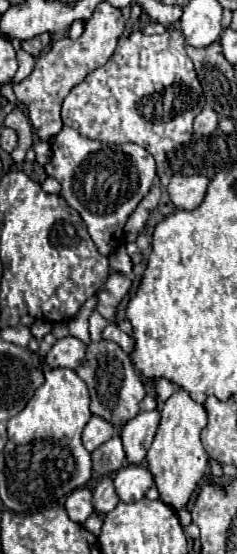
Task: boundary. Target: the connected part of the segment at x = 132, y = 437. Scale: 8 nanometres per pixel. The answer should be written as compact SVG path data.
M142 411L122 429L122 443L126 451L126 461L140 465L146 459L146 453L152 445L160 423L160 411Z

